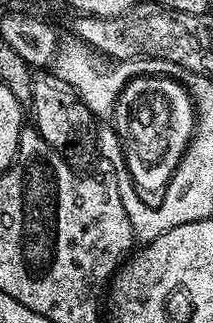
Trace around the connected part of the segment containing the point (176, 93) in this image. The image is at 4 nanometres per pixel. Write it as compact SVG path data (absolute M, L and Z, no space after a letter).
M133 77L117 96L111 120L133 184L142 194L160 194L173 178L177 164L193 138L193 126L197 124L189 92L180 81L171 77Z

